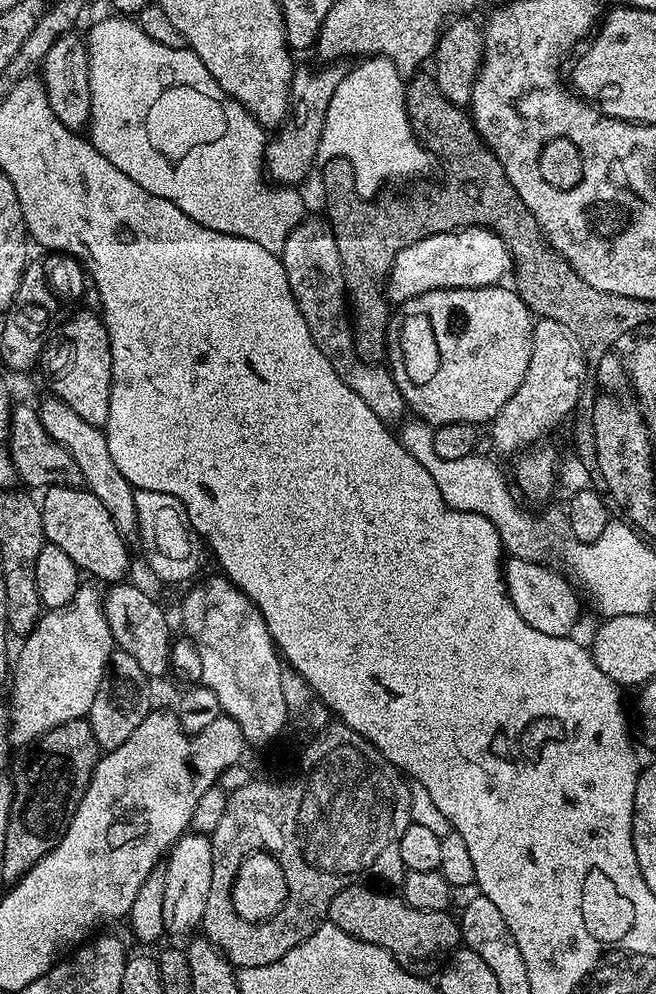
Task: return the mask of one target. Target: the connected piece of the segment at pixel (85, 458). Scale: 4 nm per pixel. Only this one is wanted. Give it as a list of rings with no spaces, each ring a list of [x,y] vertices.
[[[48,398],[44,405],[39,405],[40,421],[54,438],[54,442],[61,444],[78,462],[80,473],[84,475],[83,487],[92,492],[106,510],[110,510],[110,518],[114,518],[114,524],[118,530],[126,537],[131,537],[137,531],[138,510],[134,510],[134,489],[128,479],[114,466],[114,458],[110,458],[110,446],[106,446],[103,427],[86,422],[86,418],[78,418],[70,406],[66,406],[62,401],[55,398]]]

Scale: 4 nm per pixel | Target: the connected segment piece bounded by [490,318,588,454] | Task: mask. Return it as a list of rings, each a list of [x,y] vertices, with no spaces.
[[[537,319],[532,329],[532,353],[530,354],[530,366],[526,366],[526,378],[522,378],[522,386],[514,390],[510,402],[502,406],[502,410],[490,424],[490,429],[492,428],[490,439],[495,451],[500,454],[501,452],[520,454],[539,445],[543,441],[540,439],[547,432],[554,431],[567,416],[569,419],[575,413],[580,403],[580,393],[584,391],[587,374],[588,365],[584,362],[584,347],[582,342],[578,342],[578,334],[574,334],[574,330],[562,322]]]

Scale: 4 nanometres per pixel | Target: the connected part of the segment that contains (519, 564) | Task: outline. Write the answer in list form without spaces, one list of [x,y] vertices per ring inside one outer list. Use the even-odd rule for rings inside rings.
[[[509,559],[502,568],[508,597],[510,602],[514,602],[514,610],[518,610],[518,614],[522,614],[522,618],[526,618],[534,630],[542,630],[542,634],[551,636],[571,637],[580,620],[580,600],[571,584],[546,565],[539,560]]]

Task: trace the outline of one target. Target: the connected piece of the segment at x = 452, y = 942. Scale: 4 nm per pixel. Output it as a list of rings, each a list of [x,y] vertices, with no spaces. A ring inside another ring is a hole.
[[[367,883],[350,884],[330,902],[328,920],[338,930],[346,930],[362,942],[382,946],[410,974],[431,977],[439,973],[442,965],[461,943],[460,925],[455,915],[434,910],[414,910],[399,895],[387,896],[384,892],[375,892],[367,888]]]

